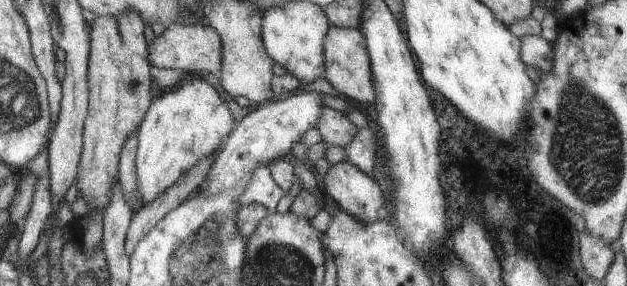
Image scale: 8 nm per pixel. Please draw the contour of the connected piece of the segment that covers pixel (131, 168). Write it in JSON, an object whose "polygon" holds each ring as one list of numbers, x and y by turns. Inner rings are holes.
{"polygon":[[136,131,124,142,119,153,117,171,117,186,120,188,122,197,133,214,138,211,143,203,137,193,138,182,135,174,135,151,137,148]]}

